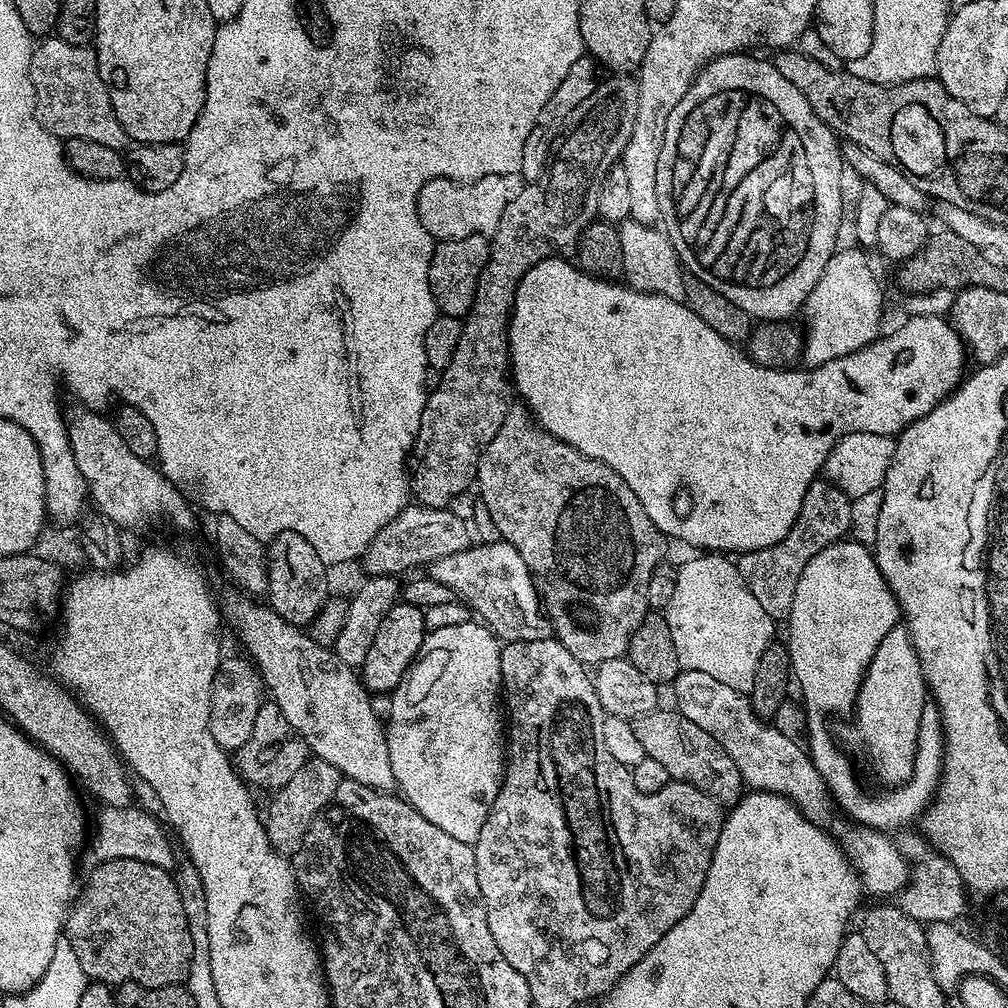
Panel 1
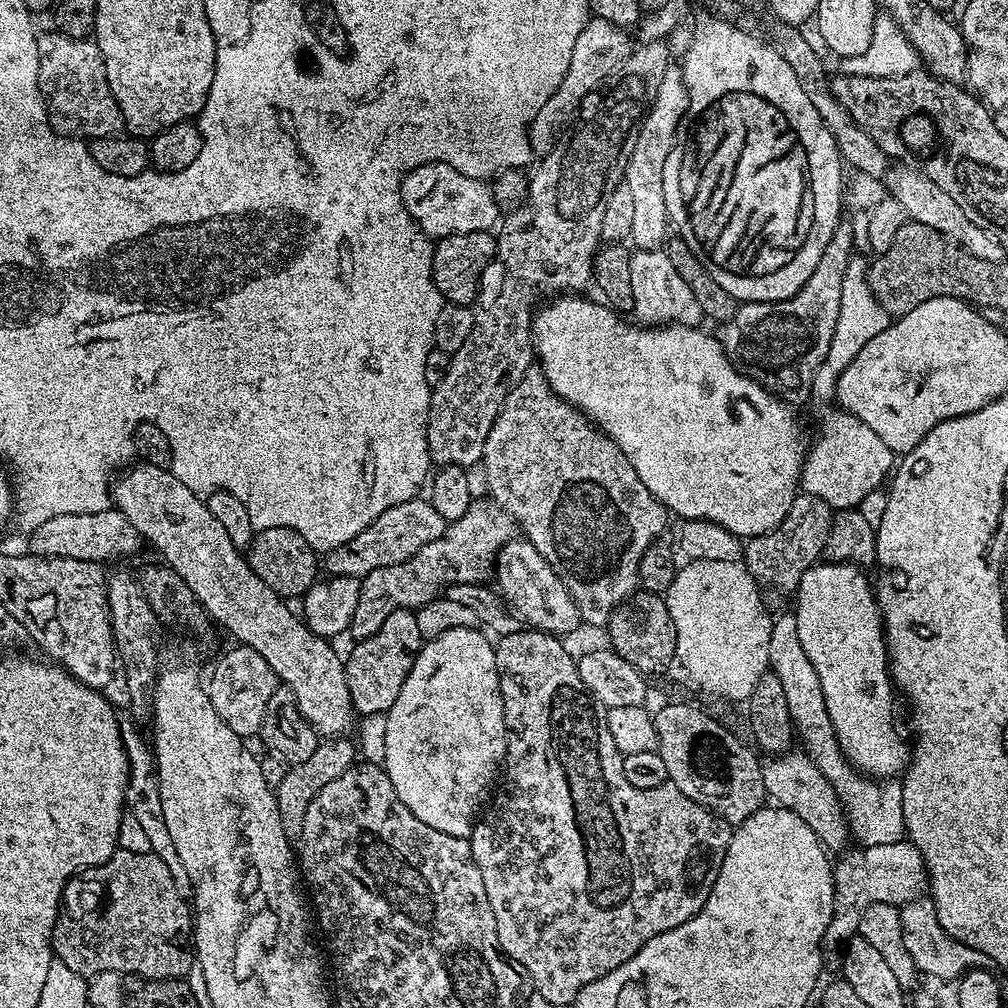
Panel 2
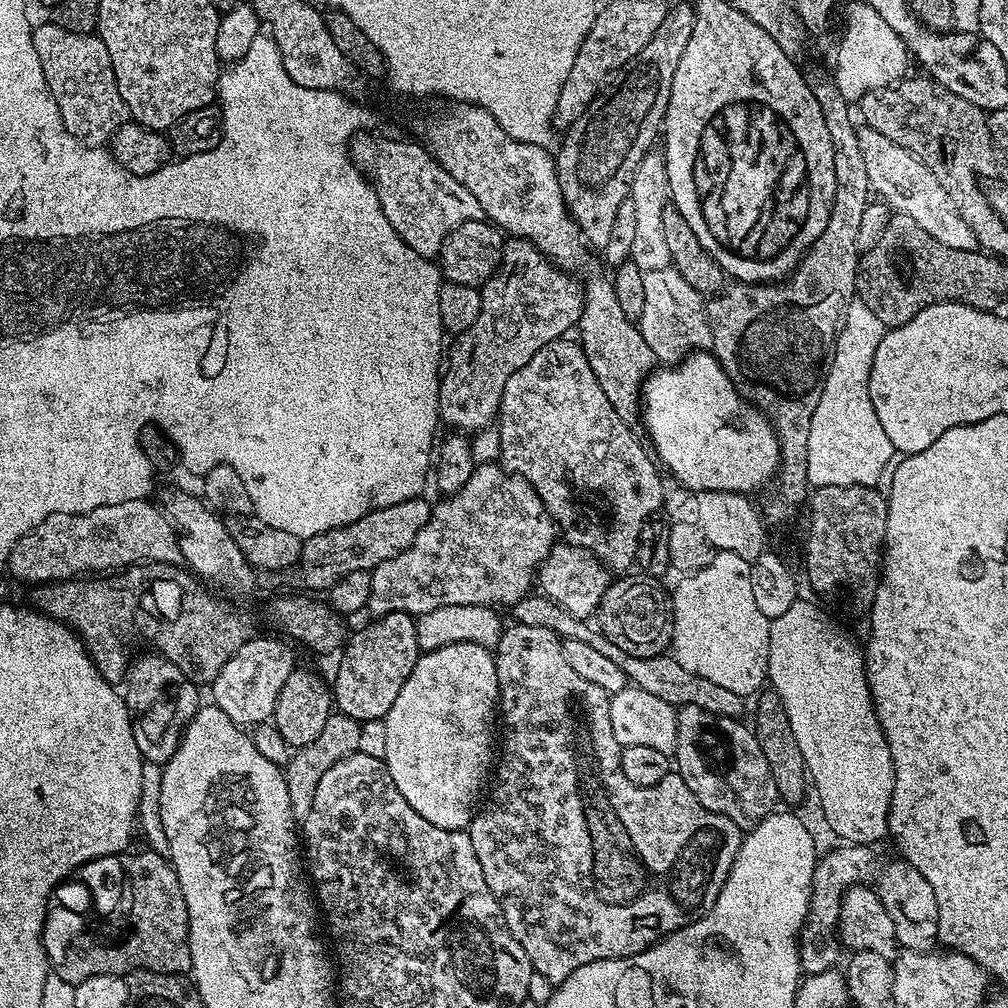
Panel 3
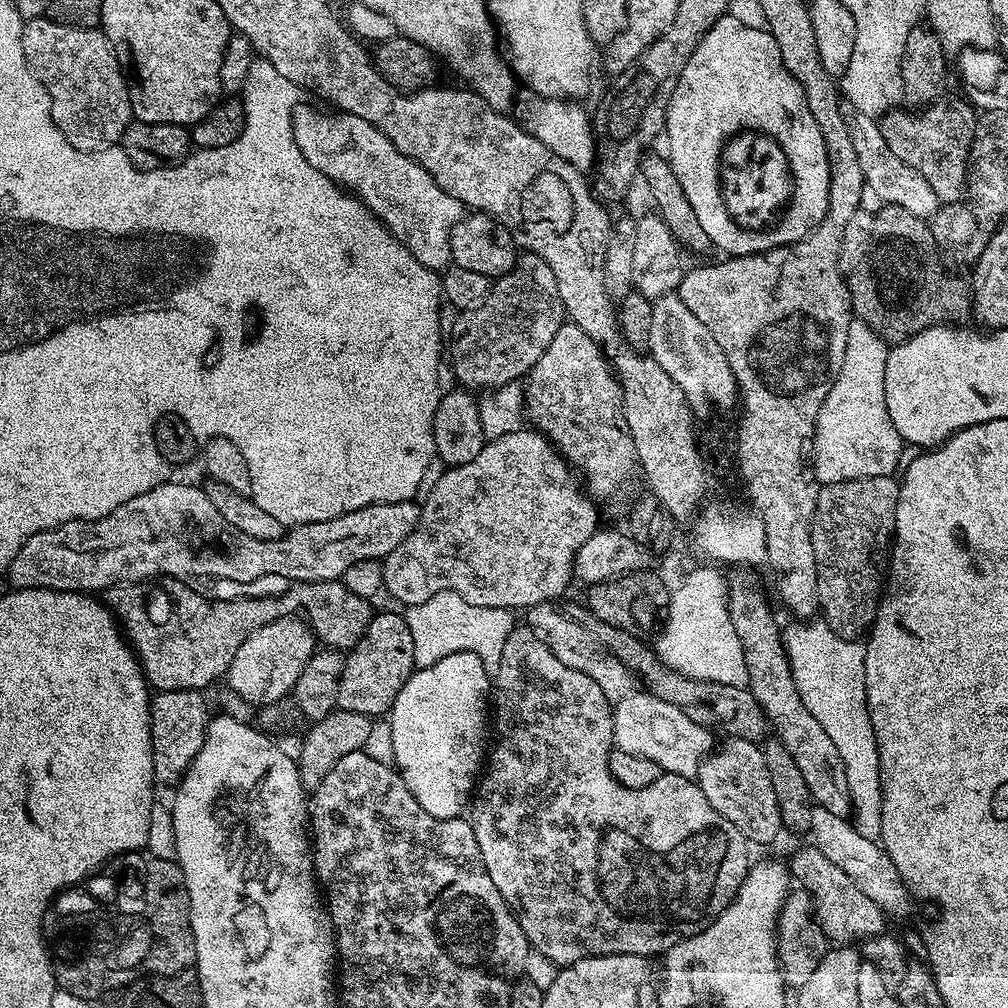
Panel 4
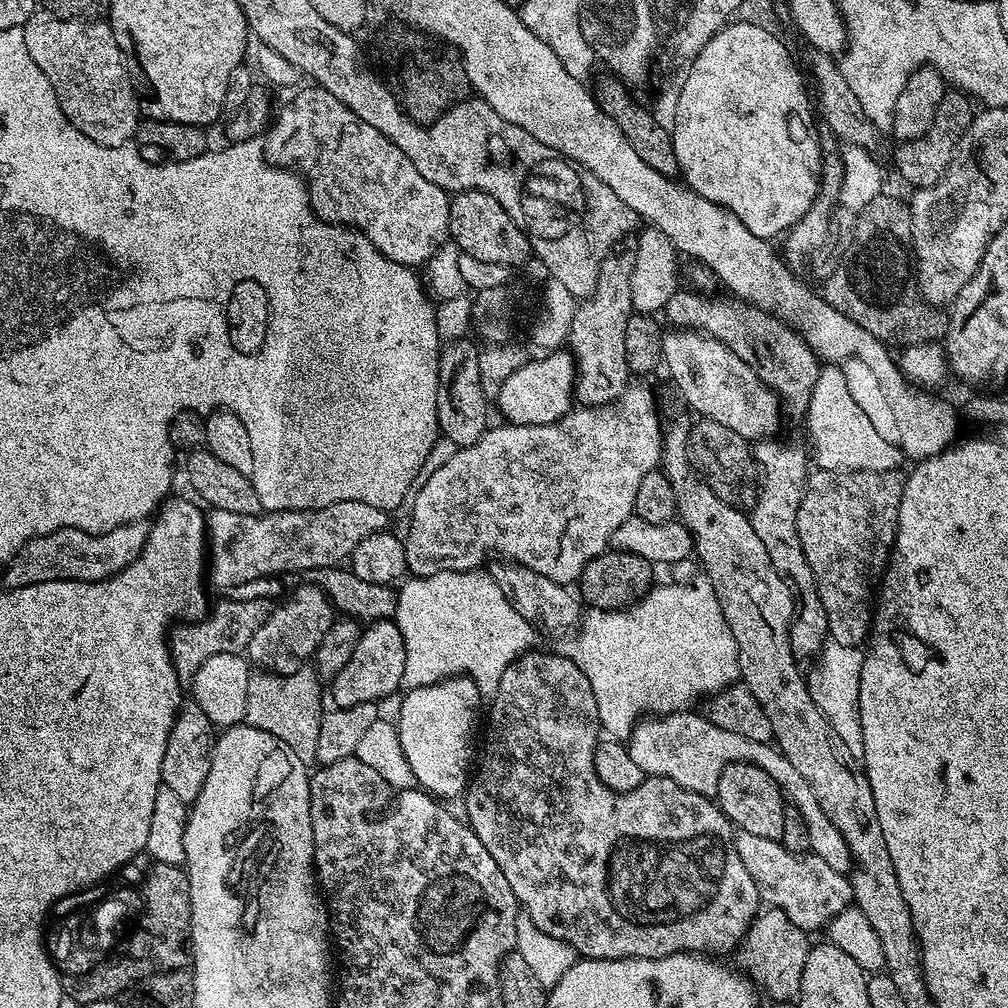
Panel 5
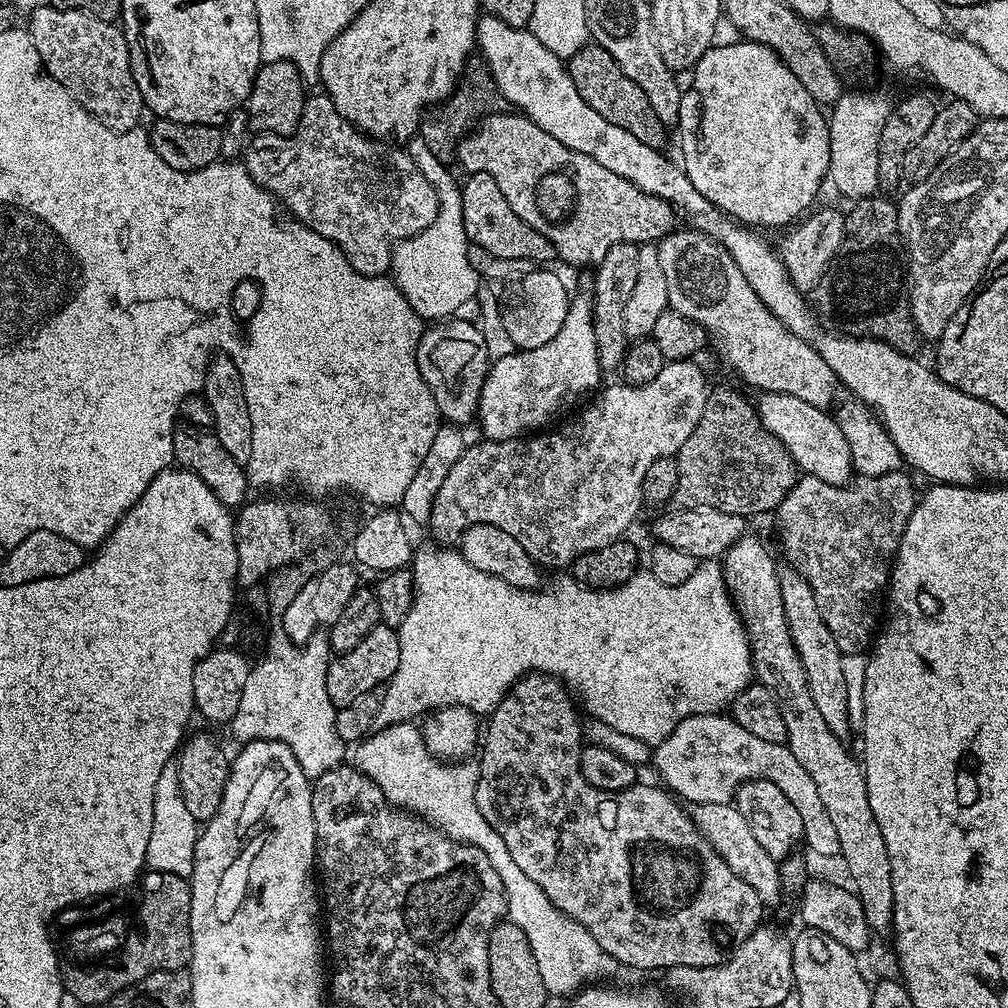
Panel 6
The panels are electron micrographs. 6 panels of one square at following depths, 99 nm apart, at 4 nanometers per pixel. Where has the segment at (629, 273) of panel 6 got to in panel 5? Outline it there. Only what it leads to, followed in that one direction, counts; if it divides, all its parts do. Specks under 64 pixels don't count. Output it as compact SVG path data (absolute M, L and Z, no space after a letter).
M629 234L614 245L601 262L598 282L587 298L576 306L570 326L567 347L576 358L575 399L584 406L611 404L629 387L630 373L626 366L626 322L632 317L630 274L634 274L636 236Z

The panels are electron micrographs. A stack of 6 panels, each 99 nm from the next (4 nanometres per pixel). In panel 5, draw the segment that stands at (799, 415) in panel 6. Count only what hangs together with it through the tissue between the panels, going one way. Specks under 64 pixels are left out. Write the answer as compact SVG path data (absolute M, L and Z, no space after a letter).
M687 328L668 330L664 333L662 342L663 367L668 367L672 380L678 391L684 395L684 400L697 413L697 417L714 422L722 422L722 426L730 426L734 434L742 434L742 438L749 442L759 441L761 438L772 438L780 428L780 412L782 401L776 391L767 388L758 378L756 369L752 365L742 362L734 350L730 350L722 342L704 332L694 332Z

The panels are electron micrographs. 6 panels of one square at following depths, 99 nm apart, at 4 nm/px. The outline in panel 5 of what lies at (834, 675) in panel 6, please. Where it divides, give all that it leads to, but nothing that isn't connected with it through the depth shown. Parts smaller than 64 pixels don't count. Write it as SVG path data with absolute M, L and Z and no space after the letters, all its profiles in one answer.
M780 438L761 439L755 445L754 455L760 473L756 505L750 510L750 519L762 546L766 546L766 554L770 554L770 562L774 562L774 570L778 570L778 578L786 582L794 601L792 621L788 623L792 653L797 661L811 661L820 655L829 639L829 630L814 571L806 560L798 536L798 508L809 478L810 460L804 457L802 449L792 444L783 444Z

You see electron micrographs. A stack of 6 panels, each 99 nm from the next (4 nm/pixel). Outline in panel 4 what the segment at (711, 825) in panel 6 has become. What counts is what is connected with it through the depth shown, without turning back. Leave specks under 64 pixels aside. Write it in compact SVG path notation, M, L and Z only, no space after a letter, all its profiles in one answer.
M807 846L790 863L790 872L793 877L796 876L801 880L803 887L814 897L814 911L816 921L820 923L820 929L827 934L829 941L835 942L840 946L848 946L857 940L863 942L870 936L881 935L885 931L884 920L886 921L885 912L858 886L854 886L852 879L838 870L826 854L822 854L815 846Z

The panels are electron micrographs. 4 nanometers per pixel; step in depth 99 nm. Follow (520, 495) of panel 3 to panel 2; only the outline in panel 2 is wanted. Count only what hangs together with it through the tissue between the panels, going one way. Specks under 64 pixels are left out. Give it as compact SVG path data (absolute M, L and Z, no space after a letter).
M473 499L470 510L462 518L451 521L440 539L422 546L418 554L394 566L370 570L361 579L358 608L354 613L350 636L353 641L370 638L386 622L394 610L417 609L437 599L448 585L478 584L493 575L496 557L499 556L518 532L518 525L506 509L491 499Z

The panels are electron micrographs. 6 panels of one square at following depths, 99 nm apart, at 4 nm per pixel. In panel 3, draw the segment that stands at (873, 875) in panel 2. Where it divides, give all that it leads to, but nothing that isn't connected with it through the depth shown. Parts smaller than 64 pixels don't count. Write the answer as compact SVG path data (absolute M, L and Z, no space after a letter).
M848 844L847 846L840 846L842 848L836 848L833 852L828 852L819 857L816 862L816 870L814 872L814 878L812 879L812 897L808 903L810 909L808 919L804 921L804 929L800 932L800 967L807 975L813 976L814 974L822 974L823 972L831 972L837 967L836 959L839 958L840 952L842 953L842 945L840 943L840 904L844 901L844 893L853 886L864 886L869 882L875 881L878 876L878 868L876 872L876 848L872 846L865 846L863 844Z

